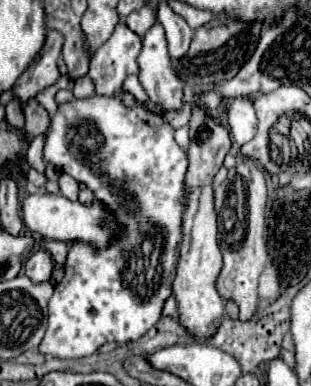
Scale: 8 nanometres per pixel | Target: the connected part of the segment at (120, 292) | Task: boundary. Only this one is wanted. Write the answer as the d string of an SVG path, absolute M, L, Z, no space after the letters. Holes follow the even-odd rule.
M94 95L94 97L88 97L88 99L74 99L74 101L58 105L58 111L50 115L50 127L46 129L46 143L44 143L44 161L50 161L60 173L66 173L66 175L74 177L78 183L84 183L94 193L94 199L100 201L104 207L108 207L108 211L114 213L114 219L116 219L116 223L120 227L120 233L118 233L120 239L112 239L108 243L108 247L104 247L104 249L96 249L96 247L92 247L86 241L74 241L72 243L68 259L64 263L64 279L54 287L54 295L50 299L50 305L48 305L48 329L46 329L46 335L44 335L44 339L42 339L40 347L38 347L40 353L50 355L50 357L60 357L60 359L80 359L80 357L96 353L104 343L112 343L112 341L120 341L120 343L138 341L162 317L162 307L164 307L166 299L172 295L172 281L174 281L174 275L176 275L176 263L178 263L176 261L176 251L178 251L180 239L182 239L182 215L184 215L184 201L186 201L186 183L184 183L184 177L186 177L186 171L188 171L188 157L186 157L186 151L174 141L174 127L170 123L166 123L160 115L148 111L142 105L126 107L120 97ZM144 239L148 243L152 243L152 247L162 247L160 267L152 275L146 275L146 271L144 271L144 275L142 273L140 275L132 273L136 267L132 267L134 263L130 263L130 261L134 261L138 257L136 251L140 251L140 245L142 245Z

